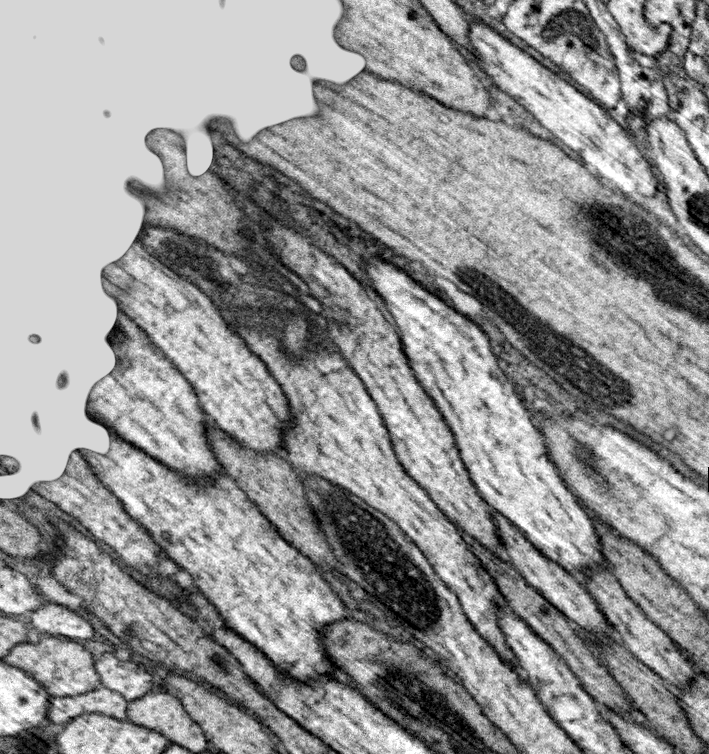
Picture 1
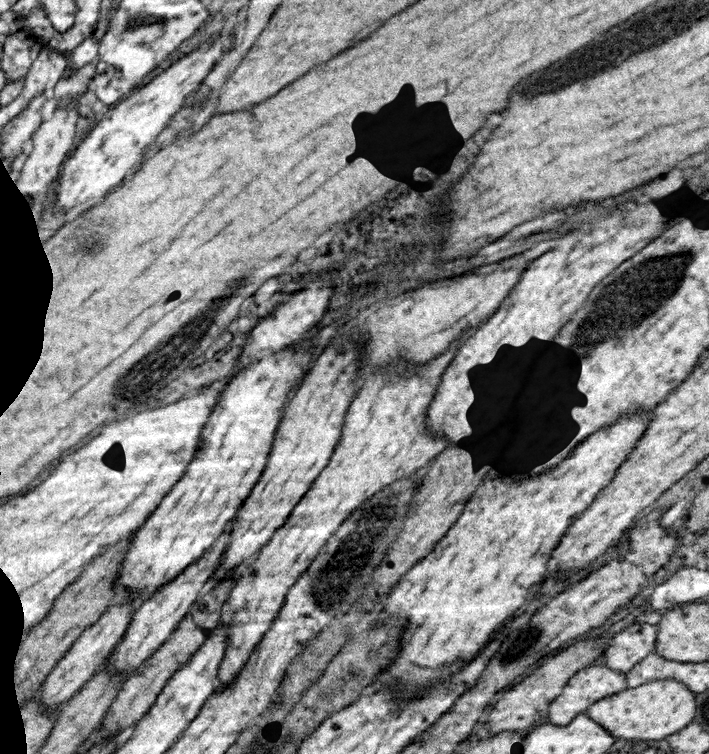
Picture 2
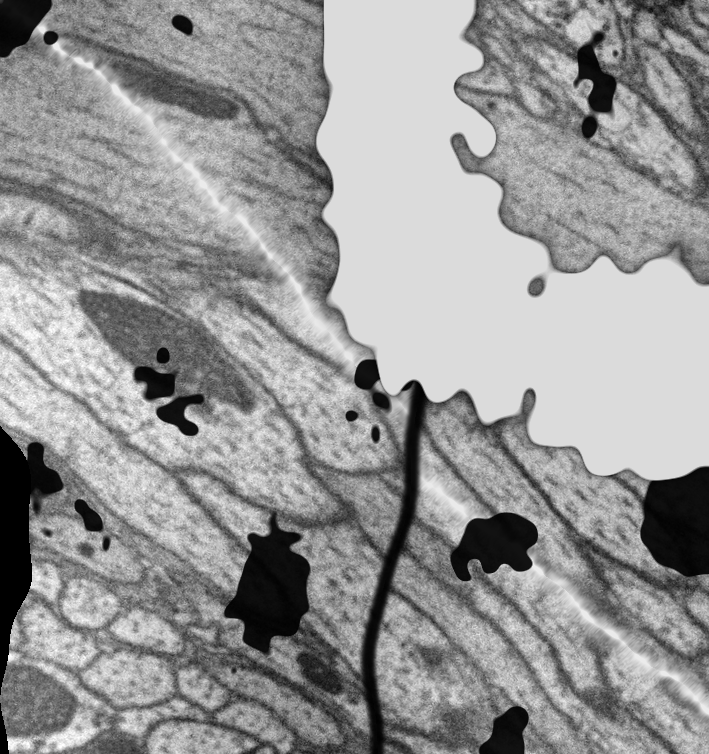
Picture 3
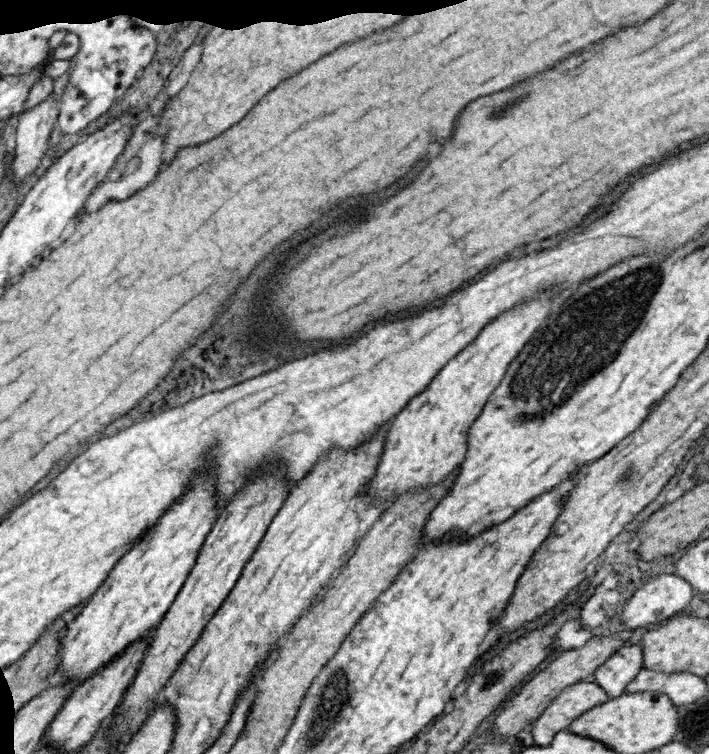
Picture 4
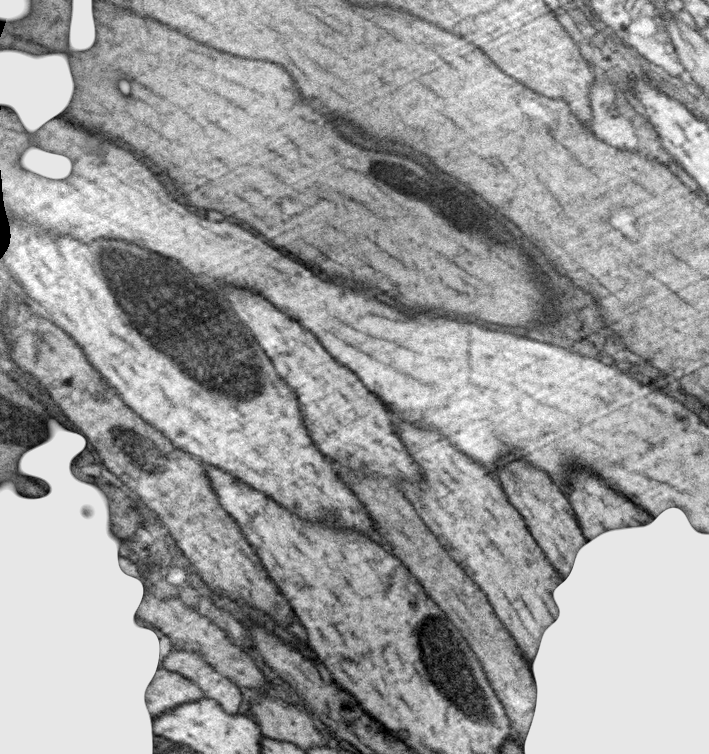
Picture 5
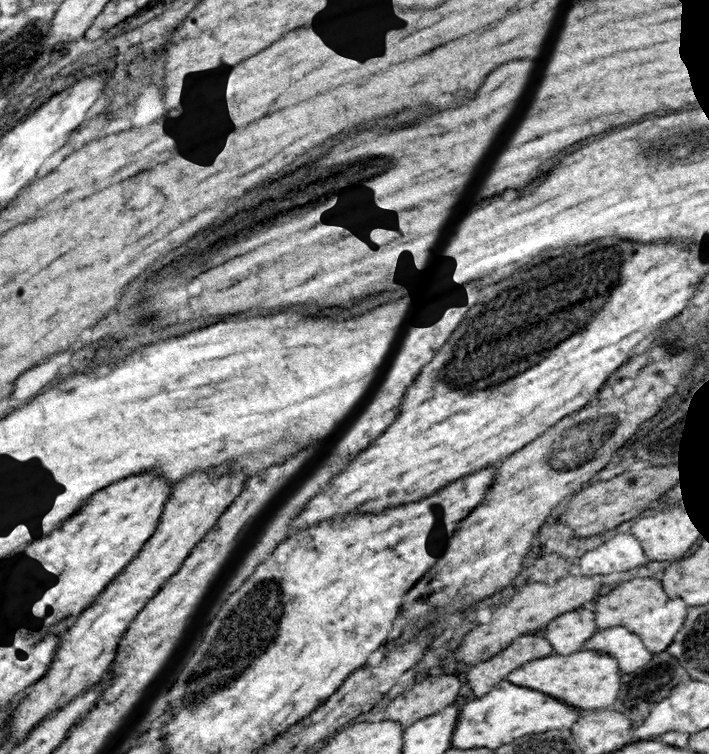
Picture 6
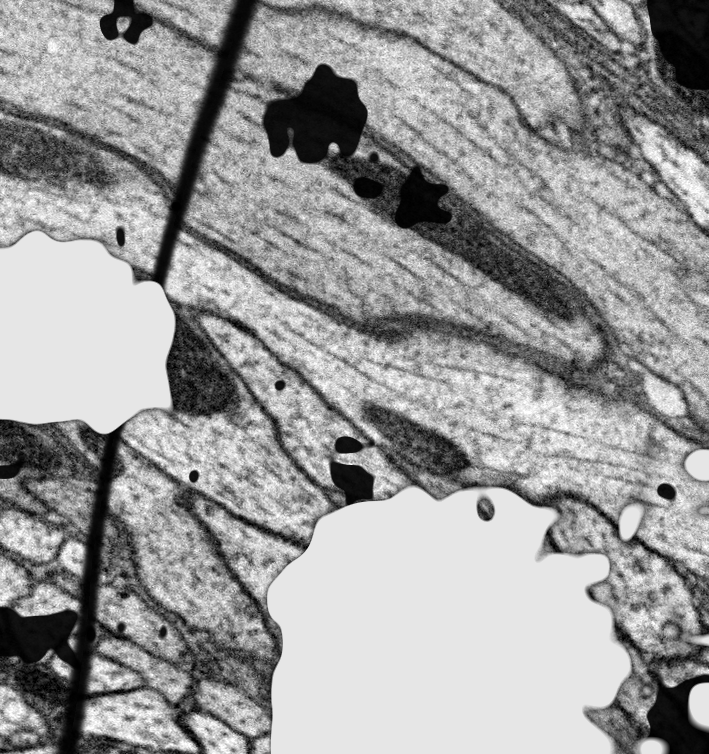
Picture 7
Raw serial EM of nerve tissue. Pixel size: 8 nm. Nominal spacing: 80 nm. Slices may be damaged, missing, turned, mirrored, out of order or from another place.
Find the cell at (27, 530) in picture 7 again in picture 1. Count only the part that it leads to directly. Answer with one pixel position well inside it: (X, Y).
(9, 593)

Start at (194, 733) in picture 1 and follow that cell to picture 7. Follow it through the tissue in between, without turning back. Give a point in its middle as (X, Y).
(173, 683)

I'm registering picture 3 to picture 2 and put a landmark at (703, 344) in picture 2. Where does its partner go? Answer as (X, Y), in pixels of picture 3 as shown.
(91, 394)

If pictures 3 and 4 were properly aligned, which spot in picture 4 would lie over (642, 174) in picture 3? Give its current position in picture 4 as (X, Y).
(55, 247)

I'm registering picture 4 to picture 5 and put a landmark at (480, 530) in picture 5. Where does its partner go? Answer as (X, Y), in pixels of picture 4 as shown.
(286, 575)

